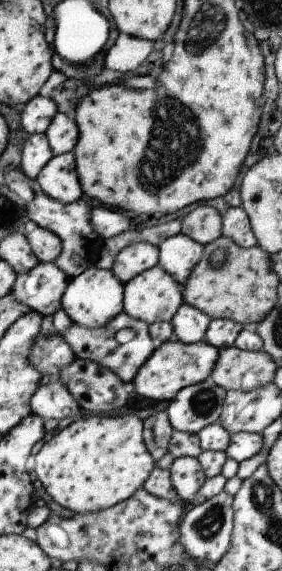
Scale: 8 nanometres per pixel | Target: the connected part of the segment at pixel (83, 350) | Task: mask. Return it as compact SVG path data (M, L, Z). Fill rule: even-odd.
M124 311L119 312L103 327L87 329L86 327L71 324L67 330L60 334L70 345L76 358L102 365L110 372L113 372L124 384L130 384L132 382L137 370L145 363L145 360L153 353L156 347L155 342L148 334L147 324L128 316ZM122 328L134 330L134 337L124 344L119 344L114 339L114 334L118 330L122 330Z

